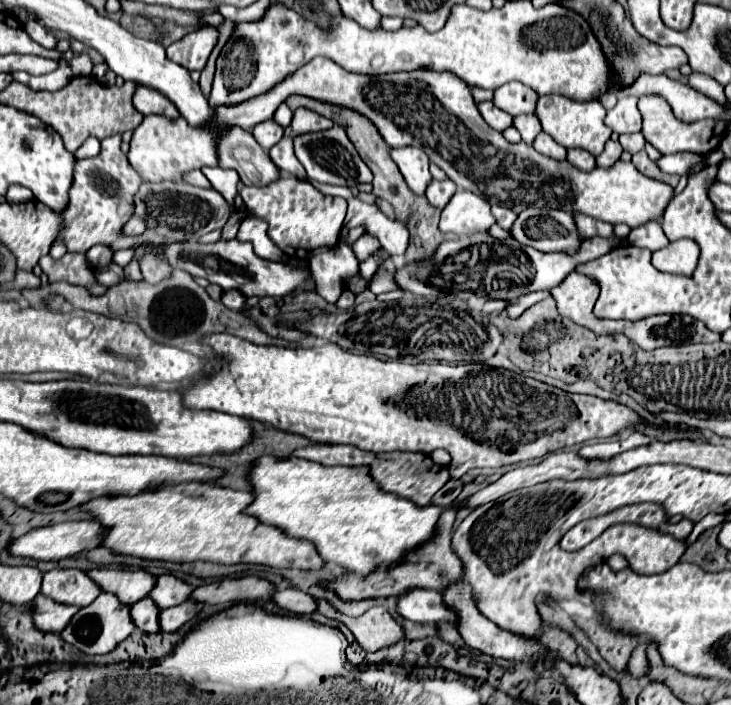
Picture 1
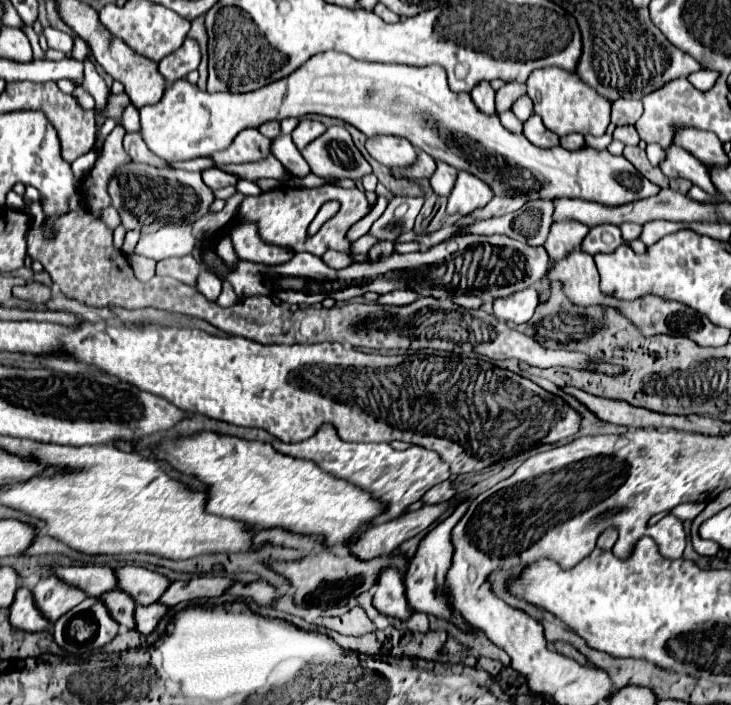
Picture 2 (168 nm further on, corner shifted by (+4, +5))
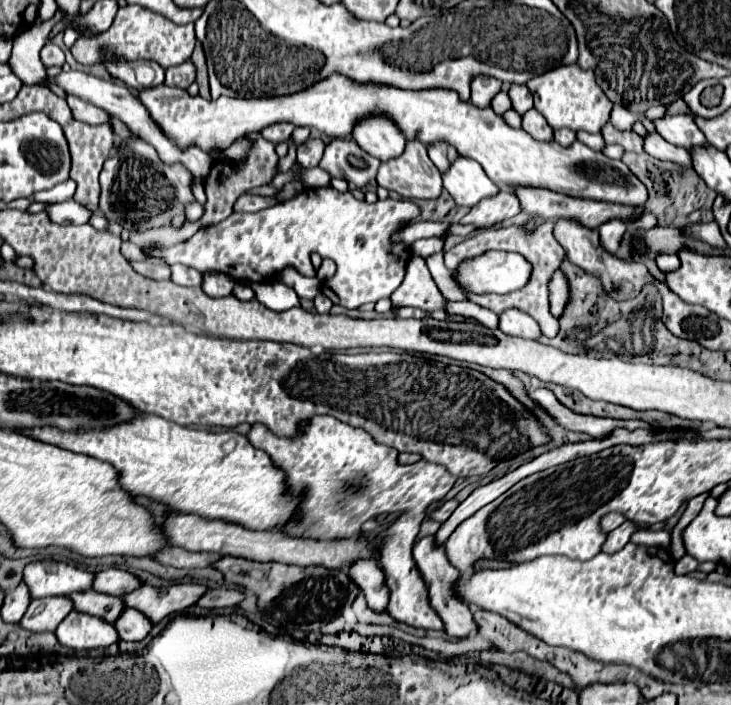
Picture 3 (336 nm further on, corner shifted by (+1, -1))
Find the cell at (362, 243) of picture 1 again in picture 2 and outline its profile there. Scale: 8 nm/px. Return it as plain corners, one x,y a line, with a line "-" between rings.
394,196
386,208
386,212
372,224
370,232
378,240
394,242
400,234
410,232
414,228
414,220
422,208
420,198
410,196

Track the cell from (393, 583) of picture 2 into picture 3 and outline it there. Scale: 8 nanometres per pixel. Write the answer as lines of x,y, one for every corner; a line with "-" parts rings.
357,562
357,566
351,566
349,570
351,578
355,578
355,582
359,582
359,588
363,590
367,604
371,610
375,612
387,612
387,604
389,604
389,588
385,584
385,572
377,562

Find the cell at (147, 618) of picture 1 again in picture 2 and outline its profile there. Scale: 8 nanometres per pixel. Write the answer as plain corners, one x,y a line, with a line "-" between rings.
112,590
112,592
106,592
104,596
100,596
104,600
104,606
108,608
110,616
126,626
126,628
134,628
134,600
126,594
126,592
120,592
120,590

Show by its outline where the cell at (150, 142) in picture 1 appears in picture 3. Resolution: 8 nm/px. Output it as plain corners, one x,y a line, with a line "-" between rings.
335,72
329,78
289,96
245,100
221,96
217,100
205,100
201,96
191,96
187,90
163,84
141,90
139,100
163,134
183,150
187,146
197,146
203,152
223,152
243,134
261,132
265,126
277,122
317,128
321,134
333,138
349,136
355,124
363,118
385,116
395,122
407,140
419,140
423,146
447,142
459,156
477,160
489,180
505,190
513,190
515,186
533,186
575,198
631,206
643,206
649,198
645,184
621,160
611,160
603,152
595,152
581,142
563,148
557,142
533,140
525,130
507,126
491,108
477,108
471,102
461,102
459,96
447,88
403,90
391,84
355,82
349,76

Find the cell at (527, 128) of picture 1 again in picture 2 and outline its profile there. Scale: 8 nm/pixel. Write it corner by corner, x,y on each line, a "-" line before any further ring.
526,94
520,96
520,100
516,100
516,104
512,104
512,112
516,114
516,118
518,118
520,122
528,120
530,114
532,114
532,100
530,100

